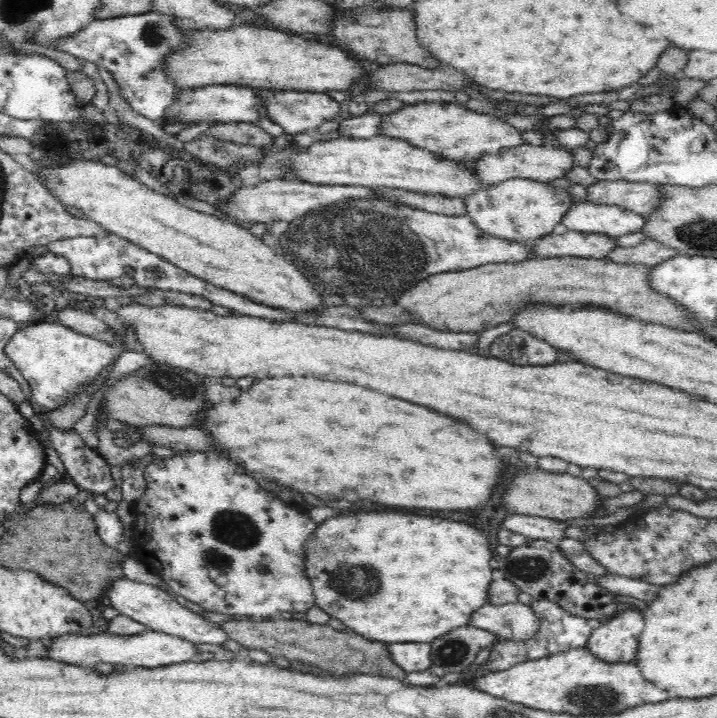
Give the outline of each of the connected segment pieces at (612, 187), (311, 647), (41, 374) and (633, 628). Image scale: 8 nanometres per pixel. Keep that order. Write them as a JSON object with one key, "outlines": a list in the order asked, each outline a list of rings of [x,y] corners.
{"outlines":[[[[597,181],[586,186],[585,204],[597,206],[620,206],[642,217],[648,215],[659,200],[657,186],[648,183],[624,181]]],[[[279,617],[264,618],[259,621],[255,618],[247,620],[234,620],[223,623],[223,627],[228,631],[231,638],[246,648],[262,648],[267,653],[275,656],[285,656],[287,659],[299,660],[302,663],[316,665],[320,668],[326,668],[334,674],[380,674],[380,676],[392,676],[398,680],[404,680],[409,672],[406,672],[397,662],[394,662],[390,648],[390,644],[382,644],[382,642],[374,642],[368,640],[356,632],[338,632],[332,626],[326,623],[312,623],[307,619],[282,619]]],[[[29,323],[19,327],[12,342],[6,346],[6,354],[14,361],[28,382],[31,396],[44,412],[55,411],[78,396],[93,394],[92,386],[100,380],[104,370],[112,369],[120,354],[126,352],[122,345],[108,343],[74,333],[56,323]]],[[[628,609],[592,631],[586,649],[604,663],[631,663],[644,626],[643,613]]]]}

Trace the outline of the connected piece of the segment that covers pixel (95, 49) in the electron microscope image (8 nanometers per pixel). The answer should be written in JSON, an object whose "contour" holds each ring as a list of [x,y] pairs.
{"contour":[[[148,11],[141,15],[115,19],[93,19],[84,25],[84,28],[74,32],[72,36],[62,36],[62,38],[46,40],[46,42],[39,42],[35,36],[32,36],[22,42],[36,43],[46,48],[72,54],[76,58],[102,64],[114,75],[127,101],[140,114],[157,121],[162,116],[164,108],[172,102],[172,96],[176,96],[178,92],[176,87],[170,83],[170,79],[166,79],[166,75],[160,73],[156,67],[158,62],[166,56],[166,52],[182,44],[180,29],[172,23],[172,19],[168,16]]]}

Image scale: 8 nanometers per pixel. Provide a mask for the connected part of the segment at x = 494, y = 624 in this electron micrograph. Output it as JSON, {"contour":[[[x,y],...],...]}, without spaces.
{"contour":[[[522,603],[496,606],[485,604],[471,624],[495,634],[504,641],[523,643],[536,638],[541,631],[541,618],[531,607]]]}

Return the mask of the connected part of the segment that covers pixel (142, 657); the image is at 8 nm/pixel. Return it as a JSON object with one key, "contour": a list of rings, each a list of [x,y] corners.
{"contour":[[[150,630],[137,635],[113,635],[108,632],[90,632],[88,636],[76,634],[76,636],[64,636],[54,638],[48,645],[47,655],[54,660],[63,660],[68,664],[80,664],[80,666],[94,666],[99,662],[109,662],[110,664],[126,664],[130,667],[142,666],[154,668],[158,666],[168,666],[183,662],[200,661],[200,650],[196,648],[196,643],[181,639],[164,632]]]}

